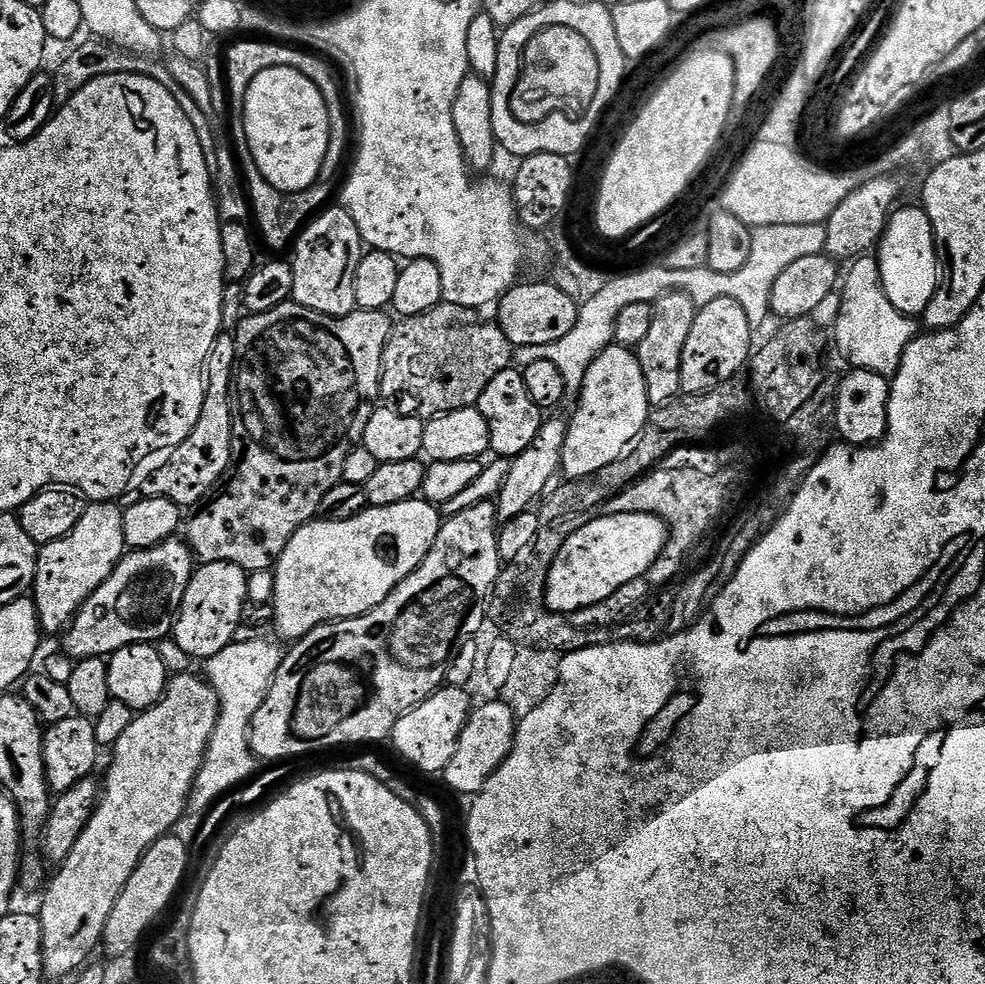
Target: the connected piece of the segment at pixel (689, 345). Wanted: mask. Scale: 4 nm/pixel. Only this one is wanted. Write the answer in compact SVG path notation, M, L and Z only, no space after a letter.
M718 298L718 302L699 309L690 338L686 338L686 350L682 350L681 393L708 392L722 382L736 380L754 352L752 331L752 321L746 318L746 310L742 310L734 298Z

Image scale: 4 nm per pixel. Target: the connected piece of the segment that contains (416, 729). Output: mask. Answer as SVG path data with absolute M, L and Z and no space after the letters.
M441 686L421 704L398 718L398 722L392 728L390 744L393 744L414 767L421 768L424 772L443 773L450 758L454 758L458 738L473 707L473 701L464 688Z

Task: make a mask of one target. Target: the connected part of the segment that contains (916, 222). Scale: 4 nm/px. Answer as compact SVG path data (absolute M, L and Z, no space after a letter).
M916 206L916 208L902 208L900 210L898 208L889 215L888 225L878 245L876 257L879 262L883 292L890 299L890 304L906 316L914 318L923 315L926 306L933 300L933 296L939 288L941 277L936 236L933 234L932 223L923 207Z

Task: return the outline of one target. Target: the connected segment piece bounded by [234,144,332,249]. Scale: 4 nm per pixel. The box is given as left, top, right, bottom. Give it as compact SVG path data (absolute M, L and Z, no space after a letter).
M248 144L244 148L235 148L234 151L244 177L251 215L256 215L256 224L260 227L265 242L272 248L287 249L304 231L308 221L329 203L331 186L324 184L325 182L317 182L301 192L279 192L274 186L270 186L270 182L266 182L266 178L262 178L262 170L258 170L258 162L254 162L254 154L250 154Z

